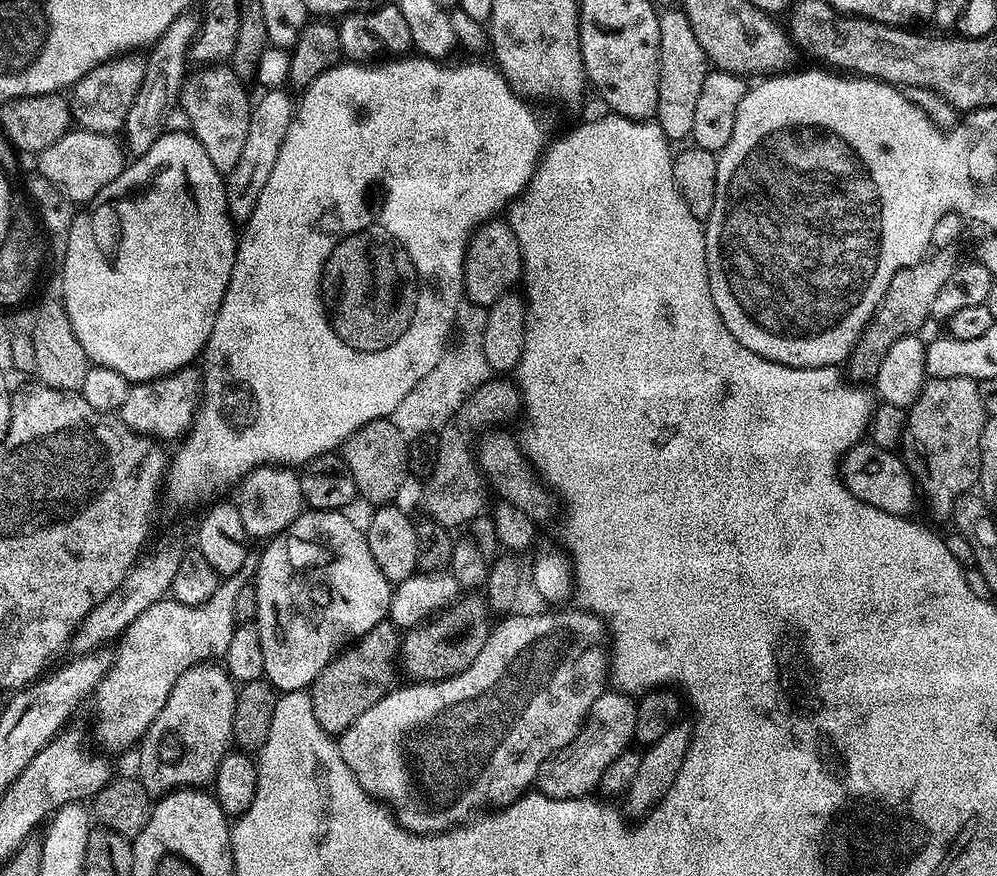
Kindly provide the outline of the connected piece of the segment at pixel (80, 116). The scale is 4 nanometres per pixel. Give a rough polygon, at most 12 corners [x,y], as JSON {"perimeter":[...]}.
{"perimeter":[[144,60],[99,64],[70,89],[77,129],[119,133]]}

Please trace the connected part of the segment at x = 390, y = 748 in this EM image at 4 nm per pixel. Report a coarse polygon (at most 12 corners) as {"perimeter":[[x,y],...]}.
{"perimeter":[[580,606],[505,615],[462,674],[338,737],[408,832],[535,785],[610,684]]}

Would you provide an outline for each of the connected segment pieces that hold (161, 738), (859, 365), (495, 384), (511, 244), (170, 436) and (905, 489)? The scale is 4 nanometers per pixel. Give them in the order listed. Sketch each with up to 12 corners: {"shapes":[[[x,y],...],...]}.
{"shapes":[[[216,662],[170,690],[138,745],[149,796],[215,781],[237,685]],[[950,251],[898,270],[846,376],[875,381],[890,346],[929,323]],[[492,378],[438,432],[424,508],[443,528],[471,525],[490,484],[483,424],[522,412],[522,392]],[[507,219],[477,229],[464,262],[467,303],[487,310],[521,283]],[[202,372],[133,383],[118,415],[161,442],[192,431]],[[854,445],[839,477],[854,498],[907,517],[918,489],[903,459]]]}

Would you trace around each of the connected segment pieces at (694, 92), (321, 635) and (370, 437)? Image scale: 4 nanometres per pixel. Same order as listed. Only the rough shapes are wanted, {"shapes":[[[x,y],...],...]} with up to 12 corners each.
{"shapes":[[[683,10],[659,13],[655,121],[687,141],[708,55]],[[343,511],[301,512],[256,562],[264,676],[302,692],[388,616]],[[390,418],[342,445],[357,493],[379,506],[406,479],[409,437]]]}

